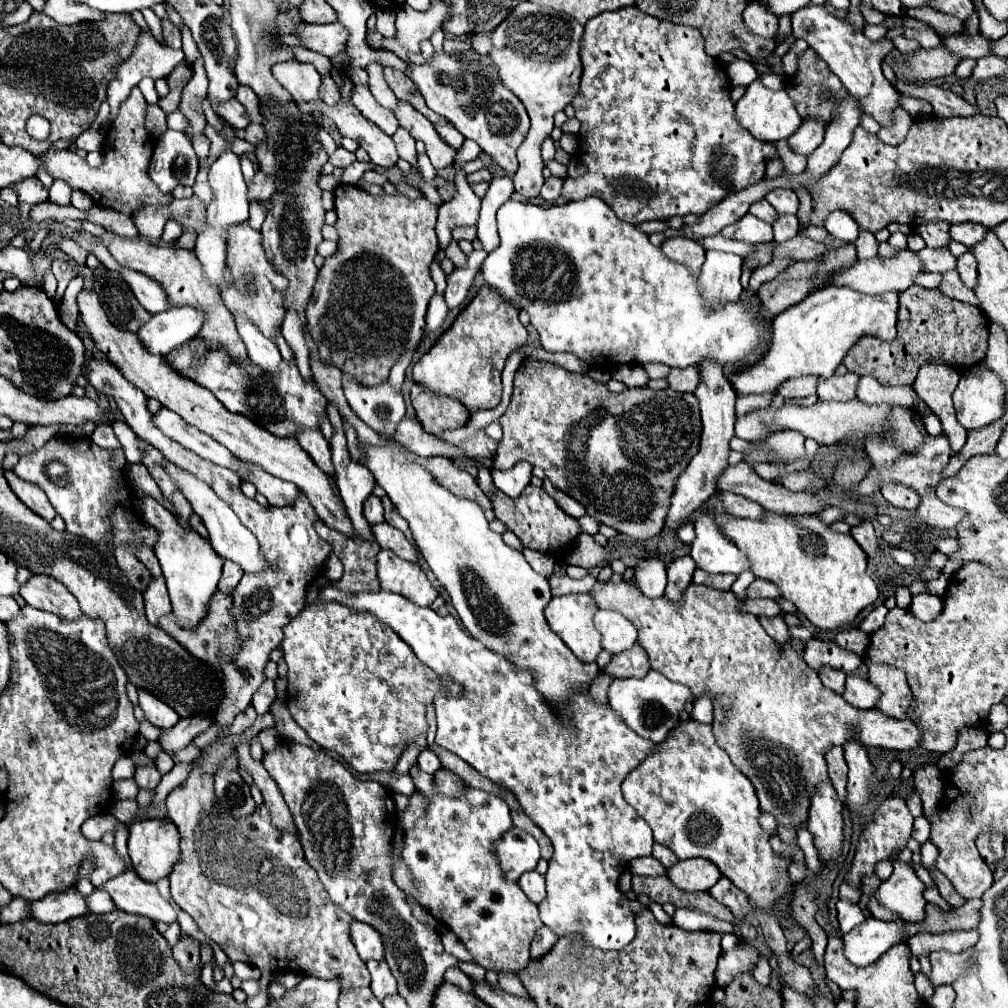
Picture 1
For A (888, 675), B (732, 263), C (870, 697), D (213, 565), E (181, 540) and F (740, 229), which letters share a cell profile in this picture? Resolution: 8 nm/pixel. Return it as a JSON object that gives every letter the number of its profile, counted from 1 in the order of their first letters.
{"A":1,"B":2,"C":3,"D":4,"E":4,"F":5}

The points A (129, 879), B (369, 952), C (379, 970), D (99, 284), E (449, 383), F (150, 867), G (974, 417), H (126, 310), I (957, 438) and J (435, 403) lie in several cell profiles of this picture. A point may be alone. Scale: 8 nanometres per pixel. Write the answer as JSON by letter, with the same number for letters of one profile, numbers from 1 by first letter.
{"A":1,"B":2,"C":3,"D":4,"E":5,"F":6,"G":7,"H":4,"I":8,"J":9}

